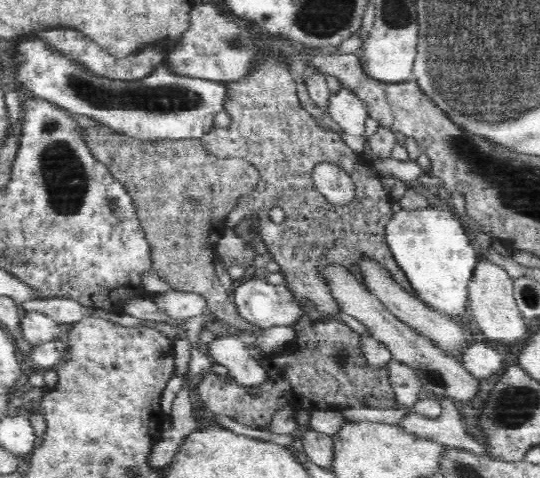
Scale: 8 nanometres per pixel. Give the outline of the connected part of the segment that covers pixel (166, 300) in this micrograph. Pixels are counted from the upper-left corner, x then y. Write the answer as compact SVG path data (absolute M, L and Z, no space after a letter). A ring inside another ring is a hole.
M174 289L157 292L151 300L171 319L188 319L202 315L207 306L205 297Z

